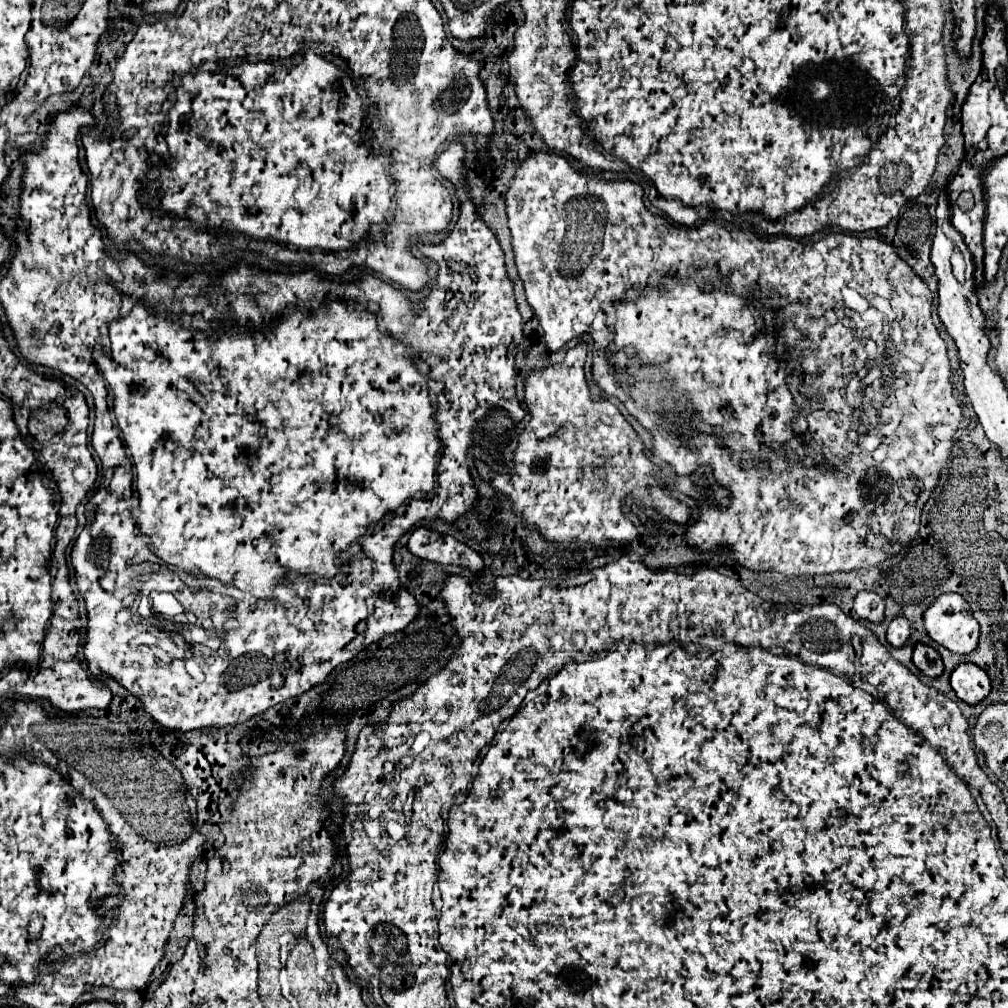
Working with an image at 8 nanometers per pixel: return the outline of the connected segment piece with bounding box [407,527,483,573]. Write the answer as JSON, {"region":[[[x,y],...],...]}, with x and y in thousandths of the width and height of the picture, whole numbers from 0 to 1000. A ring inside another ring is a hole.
{"region":[[[414,523],[404,539],[404,545],[424,557],[432,559],[449,559],[467,564],[469,568],[475,568],[479,564],[479,557],[475,549],[471,549],[467,543],[455,539],[447,531],[436,531],[424,523]]]}

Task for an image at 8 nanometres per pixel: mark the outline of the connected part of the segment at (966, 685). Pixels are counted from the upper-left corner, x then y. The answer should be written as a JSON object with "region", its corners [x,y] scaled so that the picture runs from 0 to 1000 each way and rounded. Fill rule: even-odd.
{"region":[[[951,658],[943,668],[943,682],[953,695],[967,699],[983,686],[983,676],[971,660]]]}

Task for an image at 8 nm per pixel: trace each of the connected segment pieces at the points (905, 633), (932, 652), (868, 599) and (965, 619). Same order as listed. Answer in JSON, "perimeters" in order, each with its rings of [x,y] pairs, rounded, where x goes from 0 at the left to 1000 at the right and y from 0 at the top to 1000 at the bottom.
{"perimeters":[[[[886,612],[882,622],[880,622],[880,636],[886,640],[886,642],[894,642],[898,640],[902,632],[902,616],[898,612]]],[[[908,640],[906,642],[906,658],[910,664],[922,672],[932,672],[936,668],[936,656],[930,644],[922,640]]],[[[852,586],[848,590],[848,600],[846,600],[846,606],[854,612],[854,614],[860,614],[860,616],[874,616],[876,614],[876,604],[878,604],[878,598],[876,594],[866,588],[866,586]]],[[[938,588],[916,608],[920,630],[945,648],[963,648],[969,642],[971,618],[951,588]]]]}

